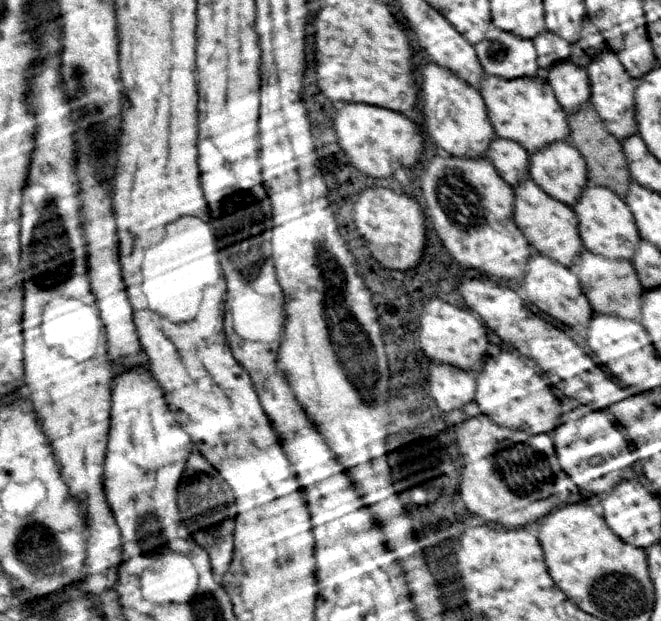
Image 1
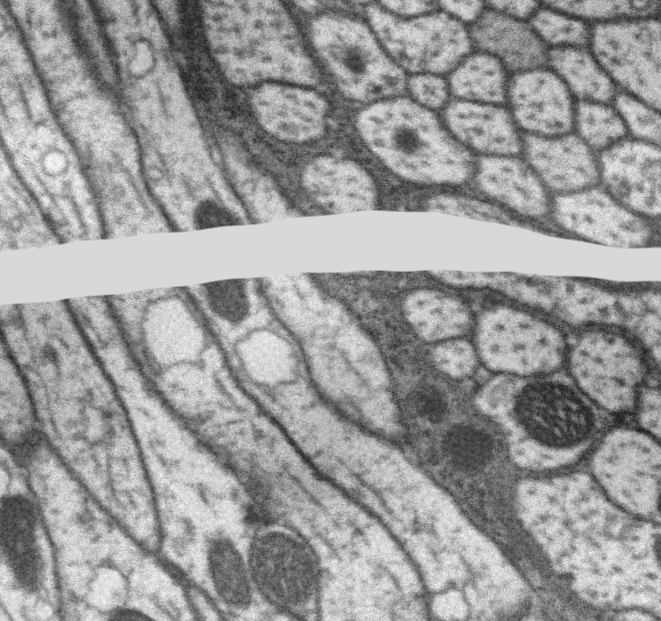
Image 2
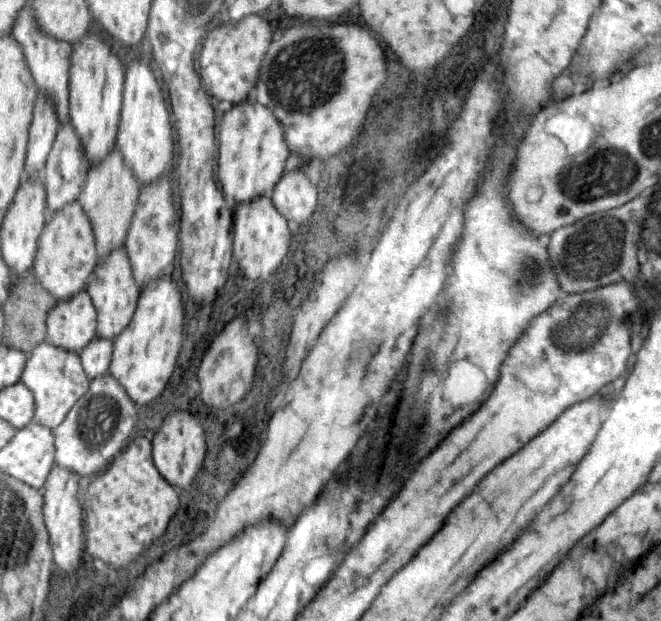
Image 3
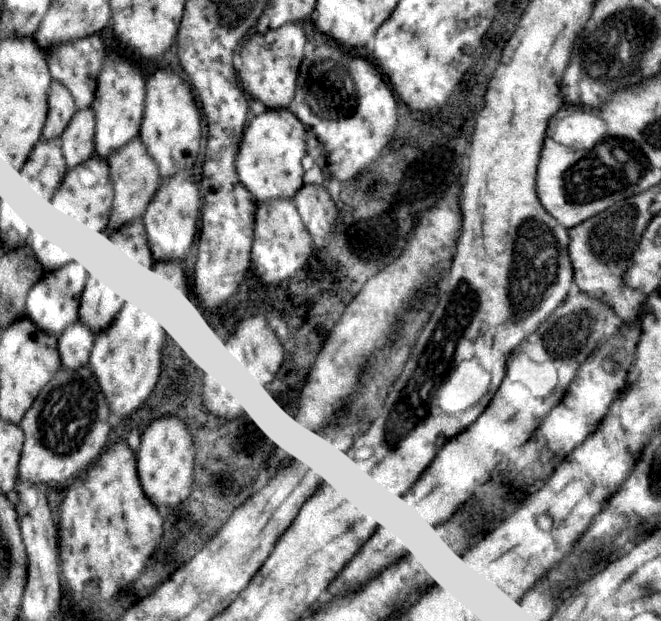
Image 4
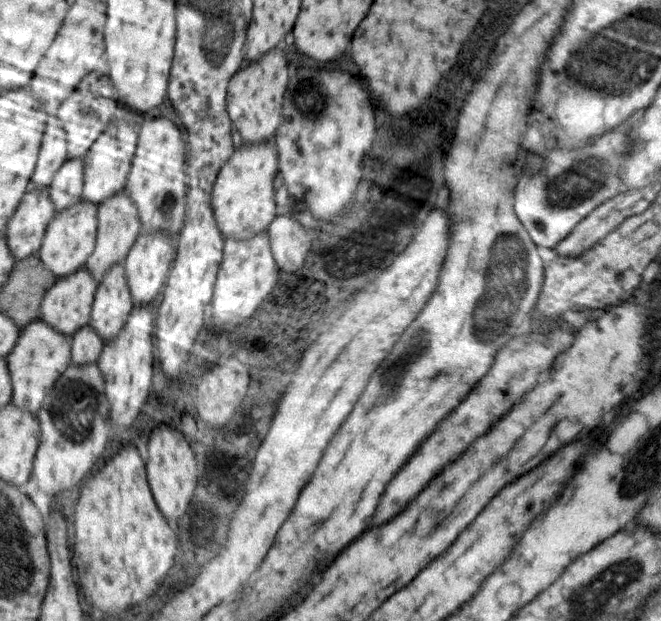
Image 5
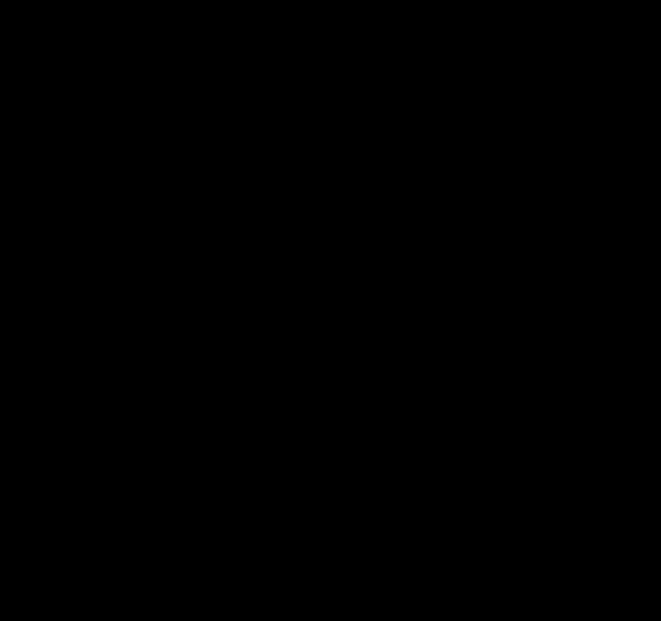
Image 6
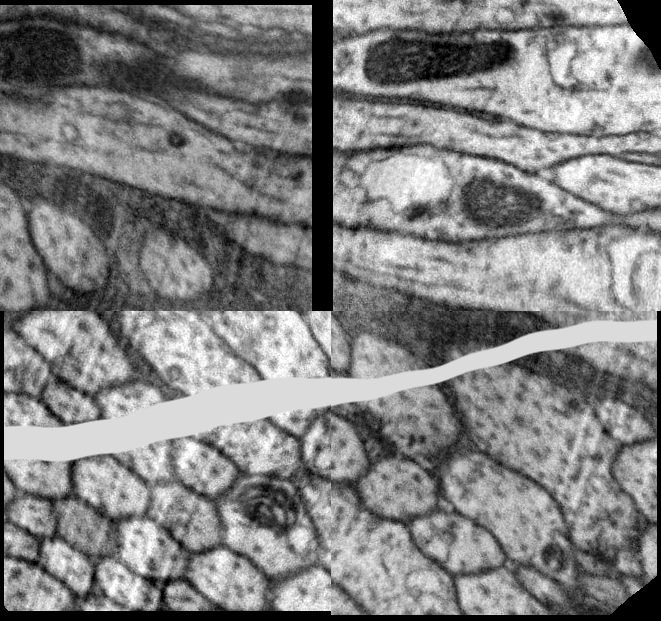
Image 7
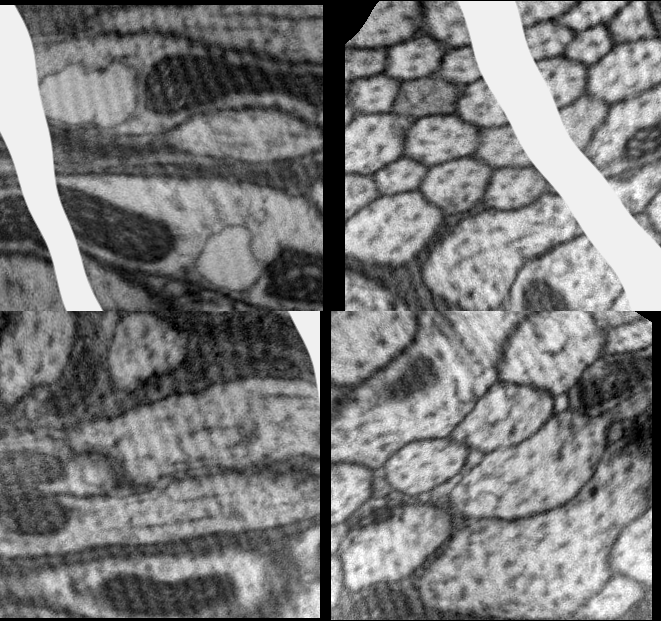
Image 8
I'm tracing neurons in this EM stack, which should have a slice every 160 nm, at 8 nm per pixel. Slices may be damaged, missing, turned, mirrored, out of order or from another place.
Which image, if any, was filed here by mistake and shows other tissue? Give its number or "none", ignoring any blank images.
none

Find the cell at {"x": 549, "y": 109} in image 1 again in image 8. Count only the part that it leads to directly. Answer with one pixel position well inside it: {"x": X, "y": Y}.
{"x": 373, "y": 141}

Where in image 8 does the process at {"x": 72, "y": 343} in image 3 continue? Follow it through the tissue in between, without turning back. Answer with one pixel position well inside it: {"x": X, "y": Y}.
{"x": 433, "y": 140}

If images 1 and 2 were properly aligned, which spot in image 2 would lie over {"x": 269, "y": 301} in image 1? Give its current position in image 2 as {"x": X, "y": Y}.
{"x": 270, "y": 350}

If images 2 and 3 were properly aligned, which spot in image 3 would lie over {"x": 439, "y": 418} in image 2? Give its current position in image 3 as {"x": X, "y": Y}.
{"x": 364, "y": 162}

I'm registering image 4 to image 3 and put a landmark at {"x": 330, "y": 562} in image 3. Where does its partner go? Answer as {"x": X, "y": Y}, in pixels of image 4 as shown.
{"x": 317, "y": 569}

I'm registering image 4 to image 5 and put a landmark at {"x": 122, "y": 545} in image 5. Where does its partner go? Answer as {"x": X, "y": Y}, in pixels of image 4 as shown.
{"x": 108, "y": 552}

